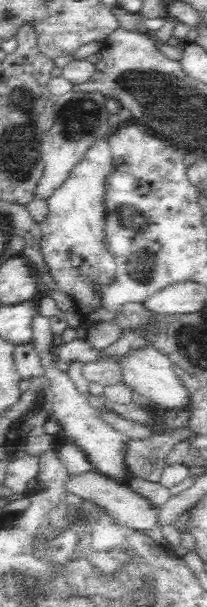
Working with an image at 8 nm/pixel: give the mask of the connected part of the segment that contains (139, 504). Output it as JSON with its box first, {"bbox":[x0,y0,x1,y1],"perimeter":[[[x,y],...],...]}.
{"bbox":[63,468,164,543],"perimeter":[[[92,468],[82,474],[68,474],[63,480],[63,489],[79,498],[92,501],[93,504],[108,511],[109,514],[113,516],[114,521],[118,521],[118,523],[122,523],[129,527],[134,527],[134,529],[146,533],[153,541],[159,543],[164,541],[161,533],[162,526],[155,526],[159,510],[152,509],[152,505],[140,494],[134,492],[128,484],[120,484]]]}

